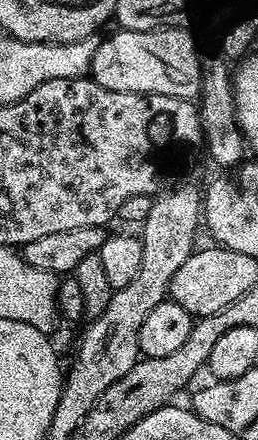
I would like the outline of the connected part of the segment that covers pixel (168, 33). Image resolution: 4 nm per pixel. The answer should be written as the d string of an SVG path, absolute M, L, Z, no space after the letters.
M119 29L112 37L103 37L89 76L109 91L169 95L186 101L198 98L203 62L193 34L191 29L154 29L148 33Z

